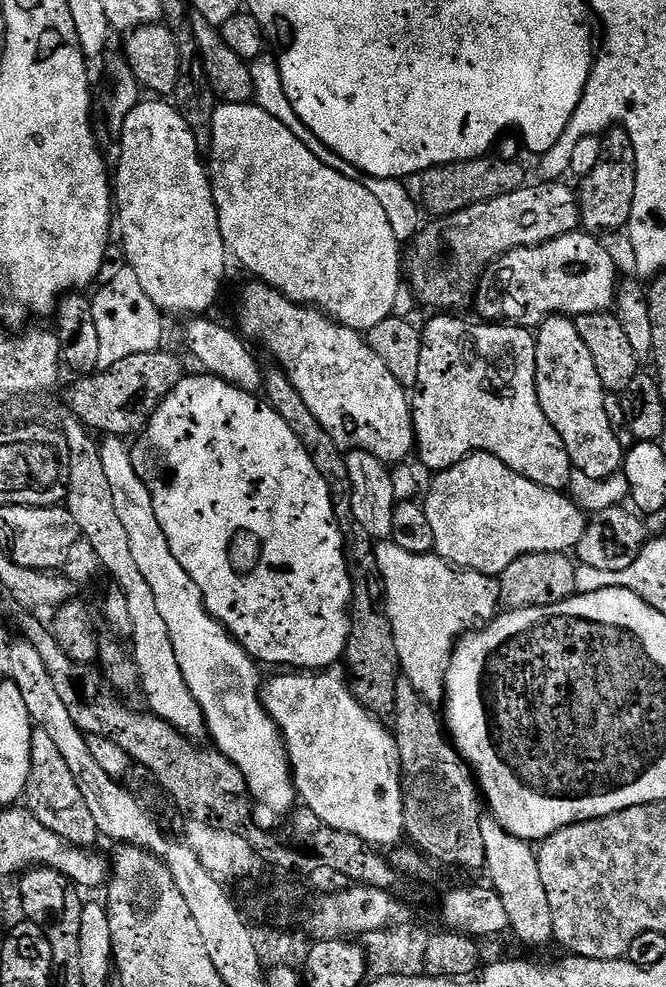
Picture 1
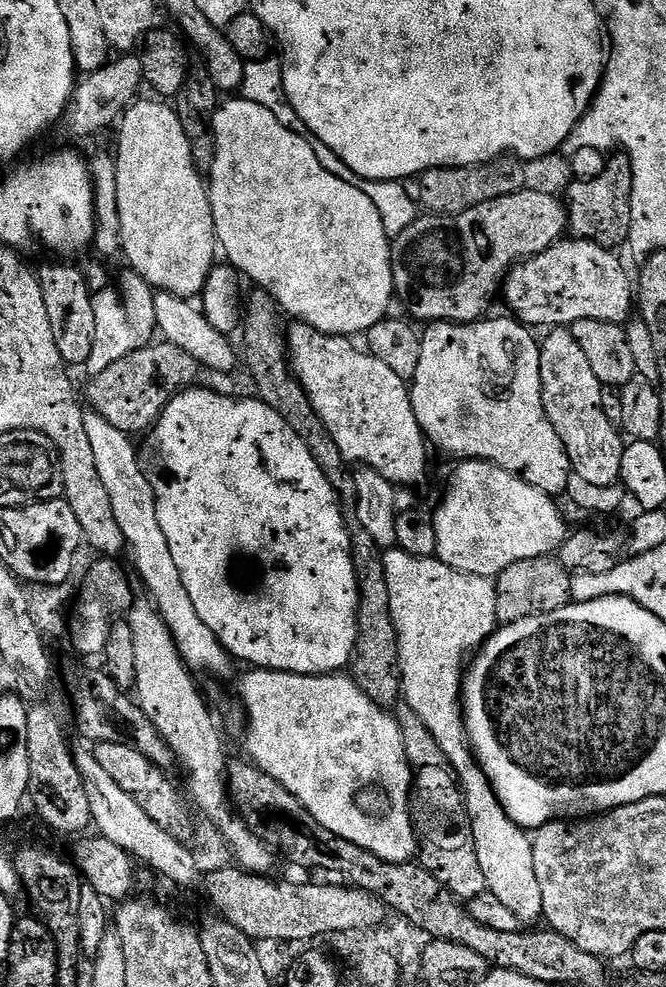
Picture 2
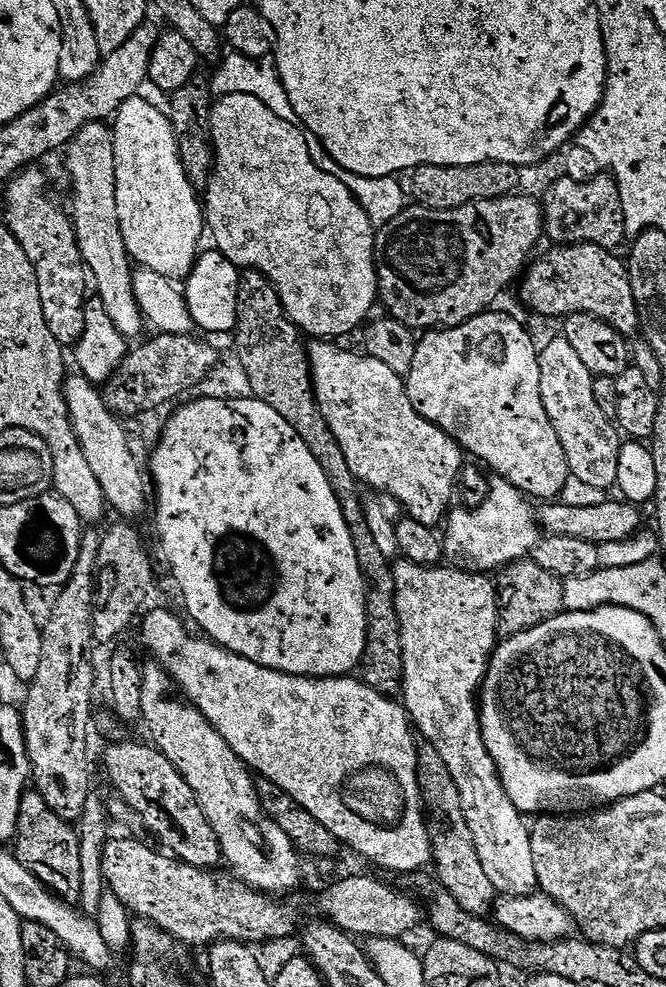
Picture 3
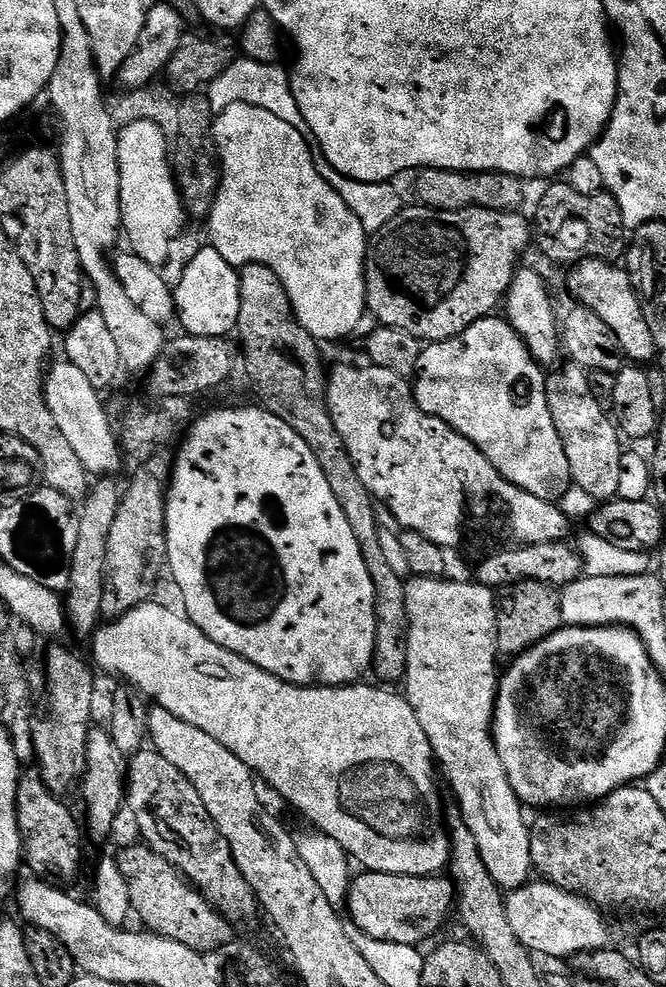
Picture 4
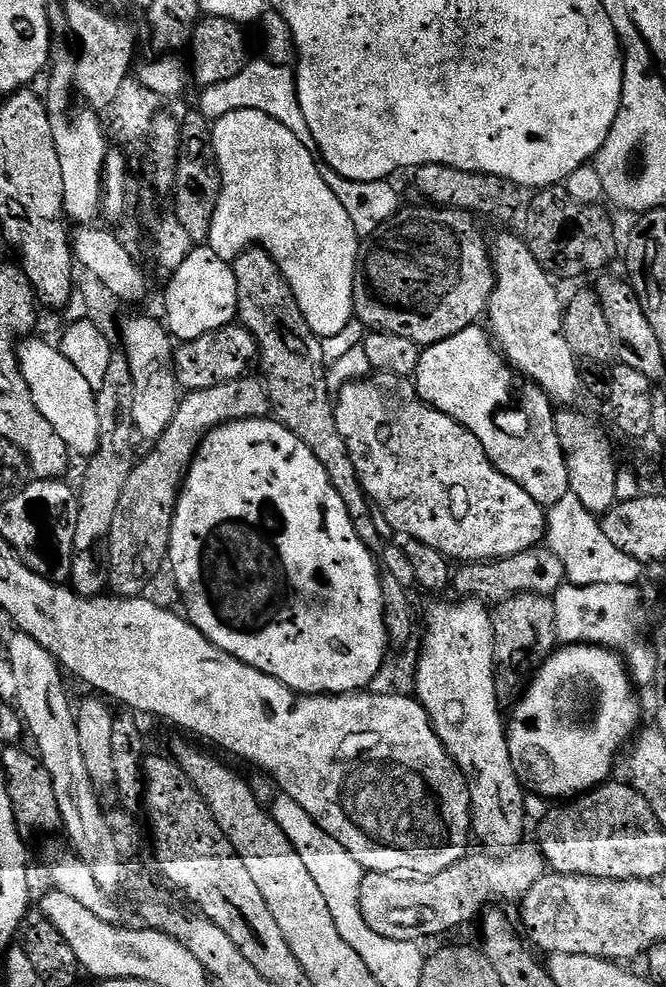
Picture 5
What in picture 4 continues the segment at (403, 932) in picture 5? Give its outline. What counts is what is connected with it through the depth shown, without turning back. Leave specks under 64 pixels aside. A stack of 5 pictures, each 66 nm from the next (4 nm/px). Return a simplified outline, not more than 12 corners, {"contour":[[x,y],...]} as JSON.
{"contour":[[367,870],[348,885],[355,931],[423,945],[453,915],[443,875]]}

